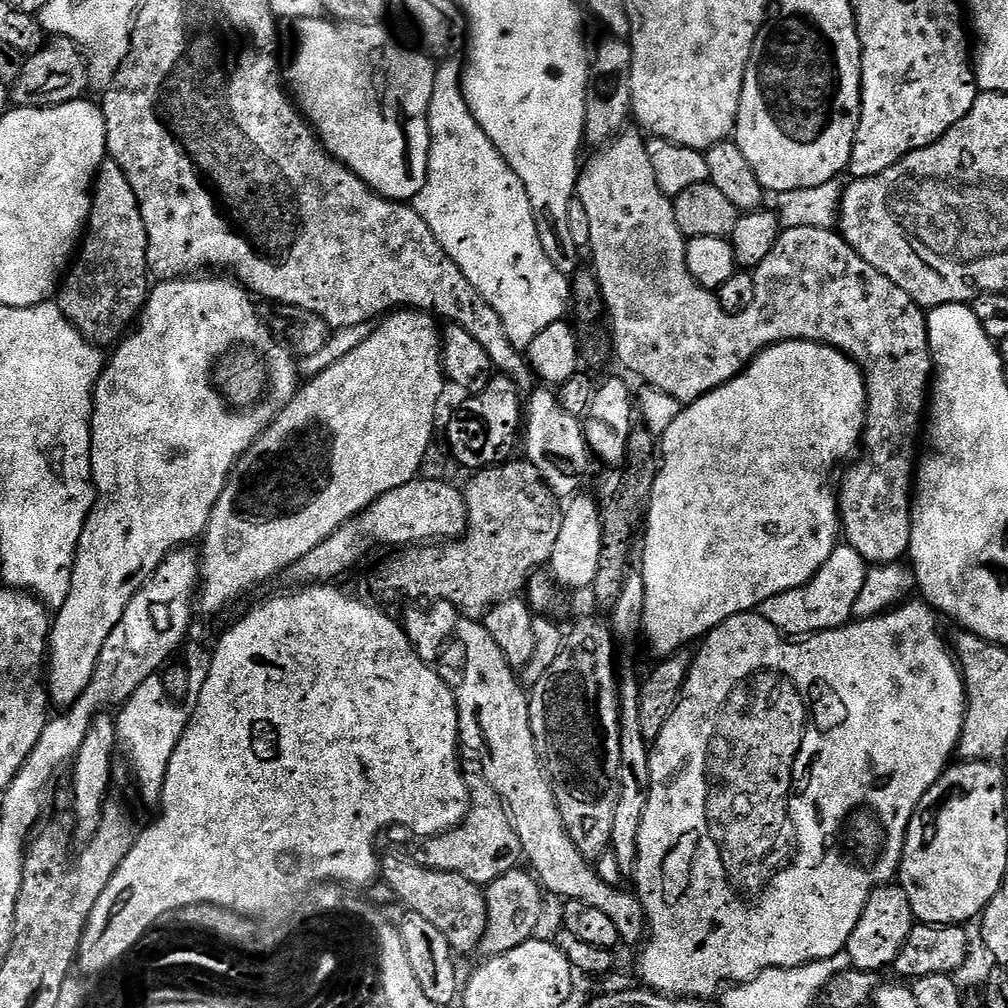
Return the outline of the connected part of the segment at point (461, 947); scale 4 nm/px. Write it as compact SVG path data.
M388 856L385 860L383 857L382 880L391 886L395 899L404 903L407 911L422 914L426 922L434 922L453 953L475 953L479 949L488 925L486 892L481 885L462 878L462 874L430 870L417 864L415 859L403 860L400 856Z

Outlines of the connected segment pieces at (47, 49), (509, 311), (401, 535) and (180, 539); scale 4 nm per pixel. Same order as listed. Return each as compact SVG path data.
M52 36L43 48L25 59L24 73L11 85L10 100L22 108L53 108L81 99L89 88L88 62L80 45L65 36Z
M459 59L448 60L437 67L433 78L433 90L428 107L428 133L430 134L430 154L428 155L428 173L426 186L417 194L414 207L417 214L430 226L434 238L446 250L446 254L470 278L470 286L490 302L494 314L502 318L502 326L506 326L506 338L514 342L514 346L526 350L546 326L555 320L565 319L571 301L571 283L569 277L557 270L550 258L546 258L546 250L542 250L542 242L538 238L538 226L534 222L534 210L530 206L530 194L526 194L526 186L522 186L522 178L510 170L510 166L502 158L502 154L490 142L490 138L478 126L472 117L470 106L464 97L464 89L460 87L462 64Z
M417 478L382 494L360 514L346 521L326 542L314 546L306 558L298 558L288 569L287 579L297 580L300 586L317 582L332 582L343 572L358 563L371 548L379 544L400 544L399 546L423 546L429 542L447 542L464 535L468 529L468 507L463 491L447 484L444 480L424 480Z
M177 278L160 280L149 291L148 299L135 325L136 333L125 335L119 341L117 350L104 365L104 373L98 378L96 392L92 396L92 482L96 489L96 503L88 515L87 522L76 547L76 561L72 567L70 594L66 602L55 613L50 624L50 655L46 660L46 687L53 705L67 706L73 704L90 684L94 676L94 666L98 654L110 638L110 630L118 626L130 598L134 598L139 588L159 568L168 553L181 546L191 545L191 540L199 541L210 522L210 514L222 494L232 467L240 461L246 449L272 425L272 420L292 401L298 391L298 364L293 353L276 341L276 336L264 324L260 312L256 309L257 301L243 284L235 279L200 280L204 278Z

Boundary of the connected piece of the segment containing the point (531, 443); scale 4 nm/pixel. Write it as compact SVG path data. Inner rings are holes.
M537 387L527 397L526 419L522 424L522 448L523 444L528 451L528 463L540 471L541 478L555 496L571 498L581 491L580 483L588 472L588 460L590 461L588 443L584 440L584 429L577 417L562 410L560 397L551 387Z

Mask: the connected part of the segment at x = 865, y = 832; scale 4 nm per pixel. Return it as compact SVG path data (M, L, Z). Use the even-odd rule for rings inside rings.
M912 598L893 608L891 612L884 612L882 615L869 620L853 619L851 622L843 624L841 628L817 632L799 642L793 642L791 639L785 638L773 624L766 622L766 618L760 615L759 611L753 610L726 618L726 622L722 622L717 628L712 629L707 636L703 637L702 643L699 645L699 647L701 646L700 653L698 651L695 653L692 669L688 671L684 692L680 695L680 701L676 703L674 714L670 714L666 726L662 726L660 735L656 737L648 753L650 790L648 791L646 810L642 814L642 822L638 826L638 850L636 851L634 869L636 888L634 887L634 892L640 898L647 923L650 925L650 935L643 941L639 951L641 950L640 976L645 980L641 981L651 991L677 998L709 998L708 996L714 995L716 991L717 995L725 982L753 980L759 972L764 972L767 968L797 968L810 962L834 958L847 949L850 934L854 934L854 926L858 926L858 918L862 918L862 910L866 906L870 894L876 888L882 888L897 879L910 818L914 814L918 802L926 794L926 790L930 790L930 786L934 786L934 782L938 782L938 778L945 768L949 767L950 761L953 759L951 756L954 756L960 742L966 703L964 678L960 675L960 666L956 663L955 655L950 651L949 641L946 636L944 640L943 634L940 633L939 619L941 620L941 617L931 604L920 598Z

